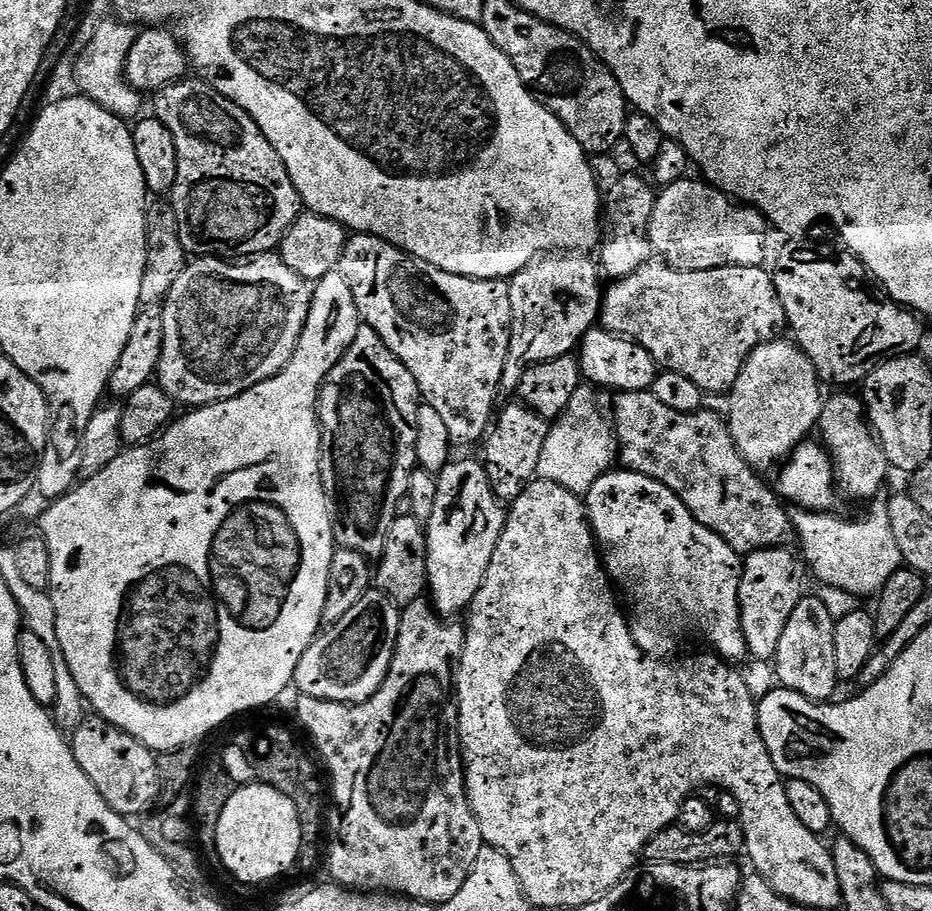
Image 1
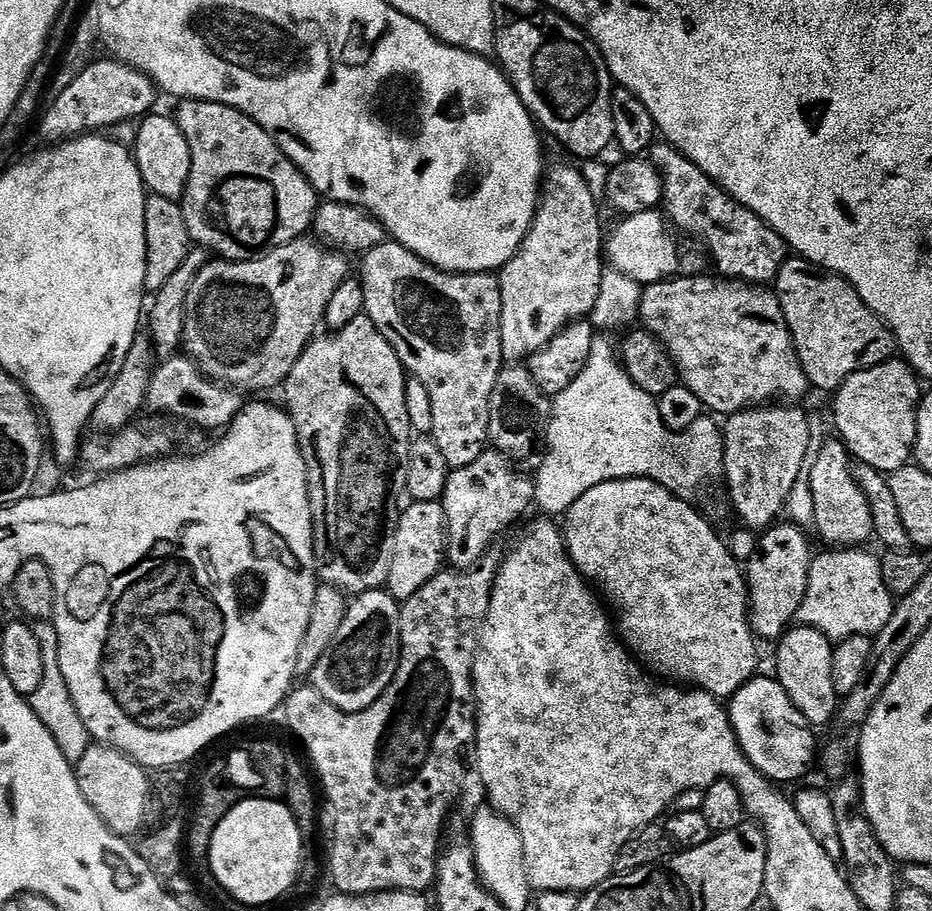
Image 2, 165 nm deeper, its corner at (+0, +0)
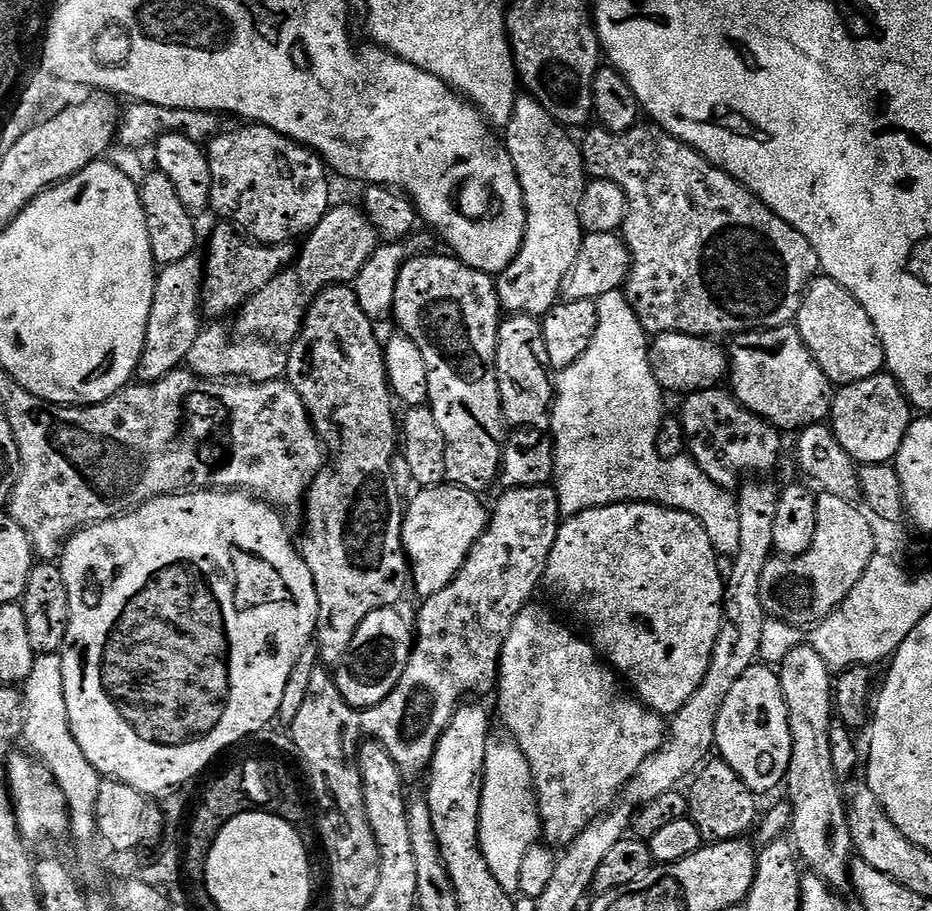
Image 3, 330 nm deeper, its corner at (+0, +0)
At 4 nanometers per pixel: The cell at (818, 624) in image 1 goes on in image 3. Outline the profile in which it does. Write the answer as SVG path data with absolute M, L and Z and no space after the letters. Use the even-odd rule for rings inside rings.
M802 643L789 651L789 654L778 665L778 675L782 694L786 698L786 710L790 722L792 739L792 757L786 777L786 799L792 804L792 830L790 839L802 861L803 867L811 875L820 879L833 890L847 889L848 864L852 861L854 849L852 835L848 825L848 810L845 797L842 795L842 782L830 762L830 730L834 723L834 672L822 660L817 650L811 645Z

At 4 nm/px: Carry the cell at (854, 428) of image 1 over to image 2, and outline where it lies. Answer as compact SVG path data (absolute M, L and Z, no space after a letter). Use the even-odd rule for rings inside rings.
M832 438L829 444L824 444L820 448L820 453L815 453L812 460L812 469L810 470L810 494L814 494L814 518L816 519L814 525L814 532L817 532L822 539L825 540L825 545L831 546L833 549L859 549L861 546L867 545L867 540L870 541L874 536L874 514L870 514L870 502L866 498L864 491L860 489L859 484L856 483L856 473L854 471L854 461L851 456L848 455L848 448L839 439Z

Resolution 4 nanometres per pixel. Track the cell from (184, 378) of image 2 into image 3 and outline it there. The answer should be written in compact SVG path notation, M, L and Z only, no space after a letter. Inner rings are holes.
M212 322L201 327L198 338L194 338L194 346L190 346L190 354L186 361L187 371L193 372L203 380L243 378L250 384L274 382L287 377L288 353L283 347L259 338L228 336L224 326L223 323Z

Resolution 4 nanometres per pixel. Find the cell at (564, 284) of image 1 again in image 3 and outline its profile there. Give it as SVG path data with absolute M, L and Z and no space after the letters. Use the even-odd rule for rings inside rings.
M520 94L516 97L516 105L514 106L514 118L510 118L507 128L503 129L502 139L504 147L508 149L510 158L516 167L518 174L518 182L522 186L522 198L524 199L524 209L526 210L526 230L524 231L524 245L520 247L520 253L514 258L514 262L510 262L510 266L506 266L504 272L499 273L496 280L496 293L500 295L500 307L505 313L519 314L521 316L534 316L543 318L554 305L561 299L564 285L569 274L572 273L574 262L578 258L578 254L582 250L582 242L584 241L586 231L581 220L580 208L583 205L584 189L590 183L590 177L584 167L584 154L579 143L572 141L572 136L565 125L560 124L550 114L550 110L546 110L546 106L542 106L542 102L538 102L538 98L529 94Z

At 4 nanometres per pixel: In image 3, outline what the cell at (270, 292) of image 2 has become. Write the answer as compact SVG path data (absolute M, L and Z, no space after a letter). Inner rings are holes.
M338 204L329 207L322 222L318 222L318 226L308 233L299 245L298 255L291 265L278 273L274 282L262 286L260 292L240 305L234 321L236 320L237 328L235 331L241 337L267 340L277 346L291 345L304 329L308 308L319 298L321 292L325 288L351 285L362 266L370 262L382 243L380 233L370 222L370 218L364 215L363 207Z

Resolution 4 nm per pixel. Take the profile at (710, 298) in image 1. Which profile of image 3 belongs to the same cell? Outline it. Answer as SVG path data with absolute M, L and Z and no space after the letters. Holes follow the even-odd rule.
M795 326L742 332L731 337L729 344L730 391L746 410L791 434L812 424L823 424L831 417L834 385L822 374L822 366L818 366Z

